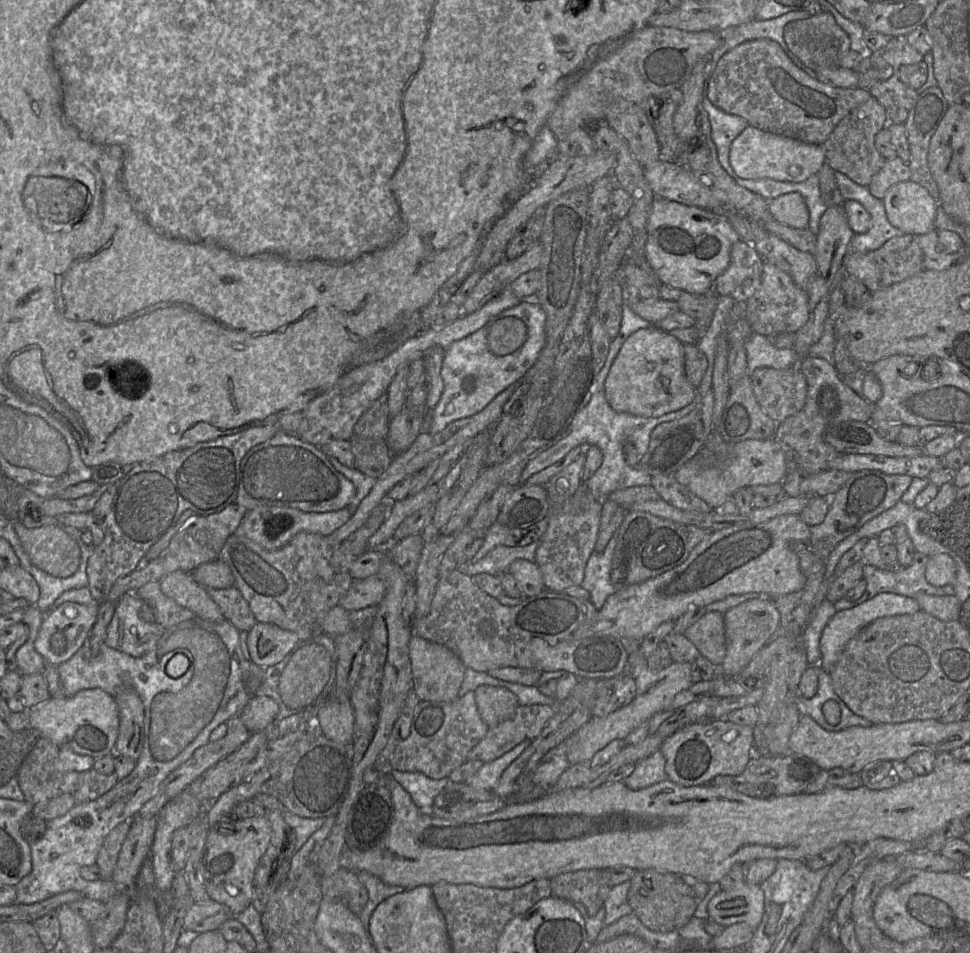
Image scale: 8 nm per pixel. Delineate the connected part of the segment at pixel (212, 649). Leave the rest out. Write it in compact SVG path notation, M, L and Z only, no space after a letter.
M183 622L164 630L154 650L143 657L133 657L102 644L99 653L92 656L88 639L68 661L58 667L63 695L73 696L84 689L101 689L115 697L126 687L133 688L144 705L144 746L133 772L121 780L108 793L99 799L78 803L65 816L46 823L46 832L36 843L30 845L32 871L14 887L16 904L39 903L66 891L75 890L84 898L106 903L121 892L112 880L89 881L82 877L81 869L96 865L98 854L106 837L120 824L130 822L158 792L163 781L179 766L188 761L194 752L209 743L211 733L229 719L240 717L245 706L254 694L248 691L246 682L251 682L255 692L264 677L264 668L246 660L248 666L244 674L236 659L230 656L219 637L192 623Z

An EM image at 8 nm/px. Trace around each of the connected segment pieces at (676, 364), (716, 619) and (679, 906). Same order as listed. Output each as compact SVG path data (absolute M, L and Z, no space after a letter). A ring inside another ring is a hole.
M656 324L639 329L623 343L605 380L605 397L616 412L660 417L682 409L696 397L686 378L683 343Z
M708 612L684 632L702 657L722 665L726 655L724 614Z
M654 869L637 870L630 879L627 900L633 913L650 930L669 932L685 925L695 912L697 900L686 877Z

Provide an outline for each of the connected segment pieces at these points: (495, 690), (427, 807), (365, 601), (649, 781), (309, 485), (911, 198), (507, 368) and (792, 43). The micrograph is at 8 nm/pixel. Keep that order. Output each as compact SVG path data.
M482 685L475 693L479 711L488 727L511 718L520 705L517 696L505 687Z
M390 772L392 779L411 796L415 805L427 815L431 815L436 796L454 780L448 777L432 779L421 772Z
M378 575L356 580L341 598L339 606L348 612L378 607L385 596L385 585Z
M660 750L636 764L635 770L623 783L631 790L639 790L667 779L664 770L665 757Z
M284 431L251 448L241 461L241 480L235 504L248 511L261 506L279 506L304 512L324 513L347 508L355 496L354 484L338 472L319 446L310 444Z
M911 180L899 182L882 201L888 221L904 234L923 235L935 229L939 202L921 185Z
M525 298L502 311L474 333L454 341L445 350L441 367L443 391L431 412L430 434L441 432L451 422L470 417L483 410L500 392L519 381L536 363L546 342L546 313L535 298Z
M827 11L811 15L809 18L789 22L784 27L784 40L800 61L818 72L825 68L839 67L842 57L849 52L850 38L847 33L836 23L833 15Z

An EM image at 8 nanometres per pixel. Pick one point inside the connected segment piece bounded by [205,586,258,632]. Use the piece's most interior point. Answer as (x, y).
(234, 607)

